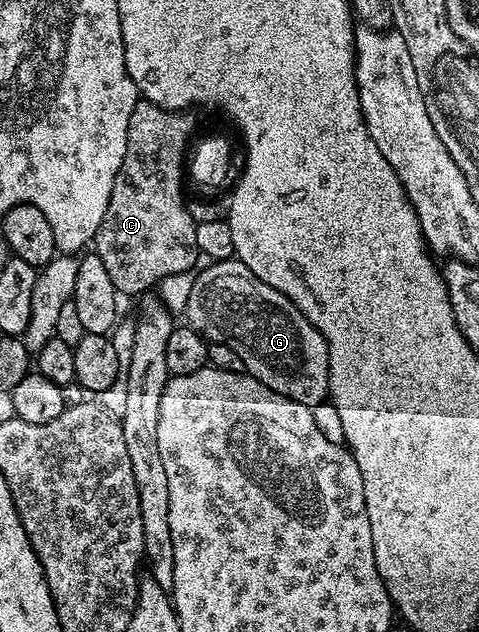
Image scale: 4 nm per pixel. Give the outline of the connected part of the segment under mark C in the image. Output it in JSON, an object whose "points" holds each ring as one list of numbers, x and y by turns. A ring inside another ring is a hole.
{"points":[[139,99,138,104,135,106,135,108,132,110,132,118,128,118,128,150,124,154,124,162,120,166,120,170,116,174,116,178,114,179,114,185,112,186,112,198,108,202,108,210,104,214,104,222,100,222,100,230,94,235,93,241,92,241,92,252,93,255,96,255,100,258,100,262,104,262,104,267,108,270,108,275,112,277,112,286,116,291,119,292,123,297,126,296,138,296,141,297,143,294,141,292,146,292,149,290,150,287,161,285,162,280,164,278,168,278,172,274,180,274,181,272,190,272,191,269,193,269,194,264,194,256,197,257,199,255,198,247,196,246,196,224,194,223,194,219,192,218,192,214,188,214,188,210,186,209,186,202,187,197,185,195,182,196,182,176,184,180,184,157,187,155,188,152,188,146,186,148,186,143,190,140,190,135,194,132,194,115,195,113,190,110,183,110,181,112,169,112,166,108,161,108,160,106,156,106,153,104,151,100,144,100]]}

